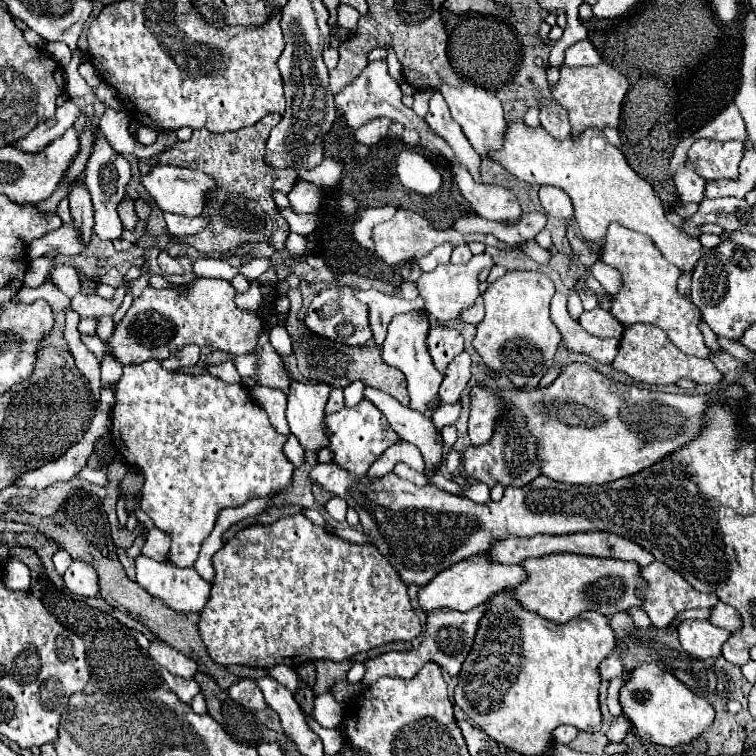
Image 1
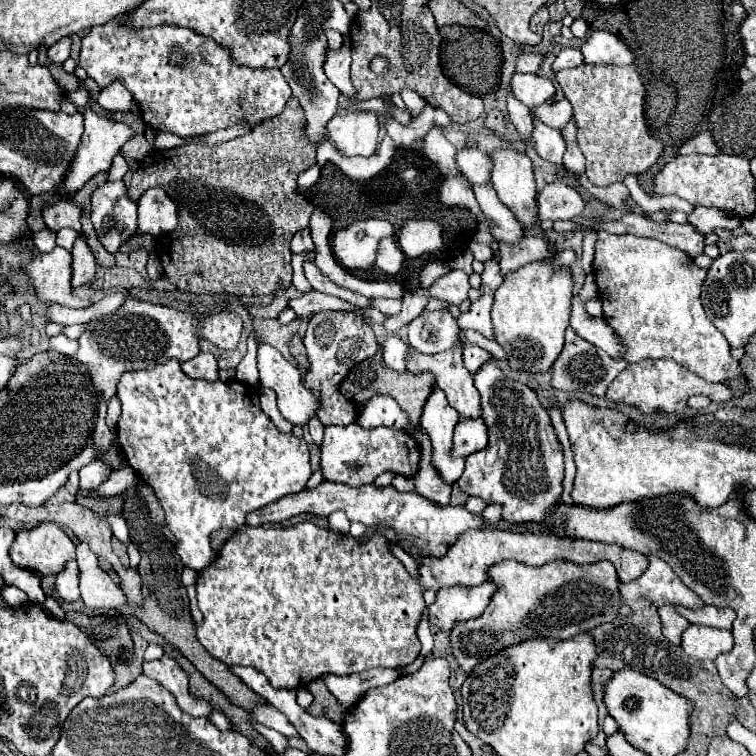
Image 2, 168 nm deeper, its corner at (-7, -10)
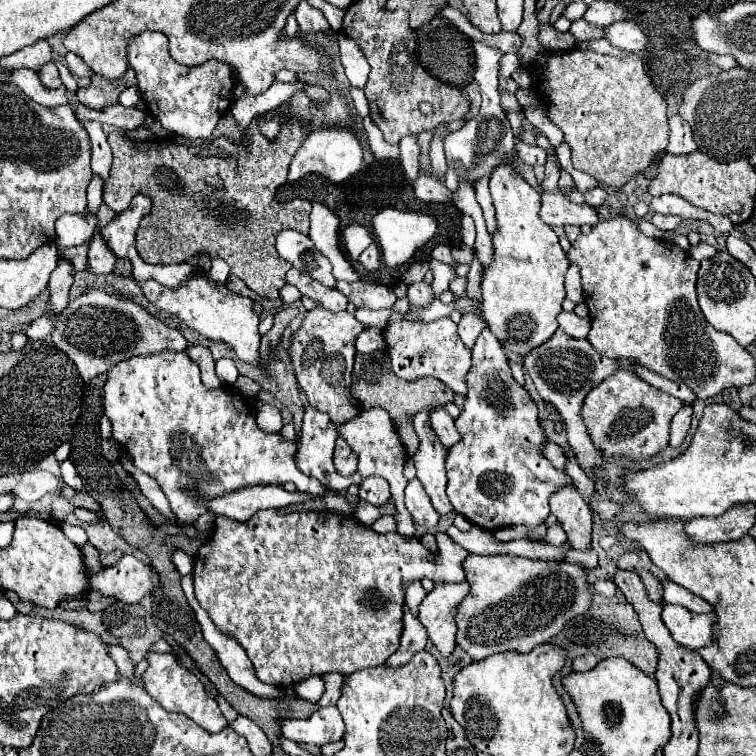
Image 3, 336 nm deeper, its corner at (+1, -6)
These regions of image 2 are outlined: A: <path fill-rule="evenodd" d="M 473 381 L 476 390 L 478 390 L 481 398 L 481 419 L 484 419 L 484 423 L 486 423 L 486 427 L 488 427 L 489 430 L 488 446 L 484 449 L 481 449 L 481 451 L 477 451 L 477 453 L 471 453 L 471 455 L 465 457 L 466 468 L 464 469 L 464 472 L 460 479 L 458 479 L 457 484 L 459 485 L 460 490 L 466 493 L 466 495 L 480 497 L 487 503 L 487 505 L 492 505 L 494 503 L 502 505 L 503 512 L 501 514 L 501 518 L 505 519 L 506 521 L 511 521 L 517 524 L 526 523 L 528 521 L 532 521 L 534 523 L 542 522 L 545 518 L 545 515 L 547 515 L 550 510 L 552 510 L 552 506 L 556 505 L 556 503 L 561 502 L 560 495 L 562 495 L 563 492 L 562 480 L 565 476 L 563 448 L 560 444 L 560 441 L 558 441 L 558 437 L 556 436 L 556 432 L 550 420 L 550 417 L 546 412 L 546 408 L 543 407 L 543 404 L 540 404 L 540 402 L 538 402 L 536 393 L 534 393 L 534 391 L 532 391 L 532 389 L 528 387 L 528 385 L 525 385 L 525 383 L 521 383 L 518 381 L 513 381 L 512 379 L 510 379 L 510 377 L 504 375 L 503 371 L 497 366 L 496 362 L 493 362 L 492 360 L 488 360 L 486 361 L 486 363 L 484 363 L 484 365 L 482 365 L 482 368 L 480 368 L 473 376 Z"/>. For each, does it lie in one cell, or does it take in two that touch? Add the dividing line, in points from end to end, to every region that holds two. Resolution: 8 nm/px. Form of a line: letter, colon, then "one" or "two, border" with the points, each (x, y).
A: one

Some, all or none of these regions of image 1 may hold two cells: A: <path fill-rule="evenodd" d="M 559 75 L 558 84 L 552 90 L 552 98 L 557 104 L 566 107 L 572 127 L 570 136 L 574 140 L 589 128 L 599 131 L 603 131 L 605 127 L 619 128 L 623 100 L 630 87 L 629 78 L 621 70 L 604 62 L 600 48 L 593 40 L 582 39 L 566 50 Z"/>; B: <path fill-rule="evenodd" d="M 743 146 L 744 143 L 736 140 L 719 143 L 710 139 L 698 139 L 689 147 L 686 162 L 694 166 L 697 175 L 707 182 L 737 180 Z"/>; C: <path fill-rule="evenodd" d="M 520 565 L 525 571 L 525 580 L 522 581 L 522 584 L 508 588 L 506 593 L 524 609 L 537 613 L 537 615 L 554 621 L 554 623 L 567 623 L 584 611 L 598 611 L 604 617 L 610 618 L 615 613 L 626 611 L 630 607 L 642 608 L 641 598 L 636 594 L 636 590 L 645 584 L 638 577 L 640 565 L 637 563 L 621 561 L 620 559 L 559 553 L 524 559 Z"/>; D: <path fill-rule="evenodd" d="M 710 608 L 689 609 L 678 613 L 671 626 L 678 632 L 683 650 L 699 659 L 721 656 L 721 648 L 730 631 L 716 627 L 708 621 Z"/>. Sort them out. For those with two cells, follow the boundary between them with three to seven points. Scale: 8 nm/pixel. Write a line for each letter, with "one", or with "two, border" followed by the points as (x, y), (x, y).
A: two, border (603, 62), (576, 67), (563, 64)
B: one
C: one
D: two, border (707, 620), (684, 620), (677, 628)

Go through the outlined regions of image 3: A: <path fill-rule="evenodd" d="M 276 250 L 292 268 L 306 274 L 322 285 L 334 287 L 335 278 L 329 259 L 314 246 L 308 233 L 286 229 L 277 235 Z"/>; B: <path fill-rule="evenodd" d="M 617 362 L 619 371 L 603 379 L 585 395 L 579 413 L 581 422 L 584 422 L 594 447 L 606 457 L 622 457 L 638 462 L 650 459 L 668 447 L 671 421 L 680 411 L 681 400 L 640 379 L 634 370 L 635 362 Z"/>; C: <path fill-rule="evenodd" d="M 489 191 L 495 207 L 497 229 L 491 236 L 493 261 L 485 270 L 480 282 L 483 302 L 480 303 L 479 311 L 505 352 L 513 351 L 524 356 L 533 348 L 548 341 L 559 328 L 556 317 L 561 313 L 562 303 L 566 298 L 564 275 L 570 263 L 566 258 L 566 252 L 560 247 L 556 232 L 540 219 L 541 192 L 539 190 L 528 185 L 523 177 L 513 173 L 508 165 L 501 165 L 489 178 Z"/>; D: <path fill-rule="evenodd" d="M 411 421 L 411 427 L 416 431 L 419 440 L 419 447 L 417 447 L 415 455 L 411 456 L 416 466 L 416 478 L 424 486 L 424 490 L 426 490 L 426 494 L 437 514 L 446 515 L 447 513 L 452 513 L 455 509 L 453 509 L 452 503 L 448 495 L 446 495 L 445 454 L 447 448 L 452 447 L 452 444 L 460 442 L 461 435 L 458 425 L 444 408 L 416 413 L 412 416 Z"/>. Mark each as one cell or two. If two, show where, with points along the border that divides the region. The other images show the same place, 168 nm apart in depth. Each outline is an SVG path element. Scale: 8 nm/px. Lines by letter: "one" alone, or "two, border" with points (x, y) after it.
A: one
B: one
C: one
D: two, border (433, 410), (429, 420), (431, 429), (437, 439), (447, 447)

